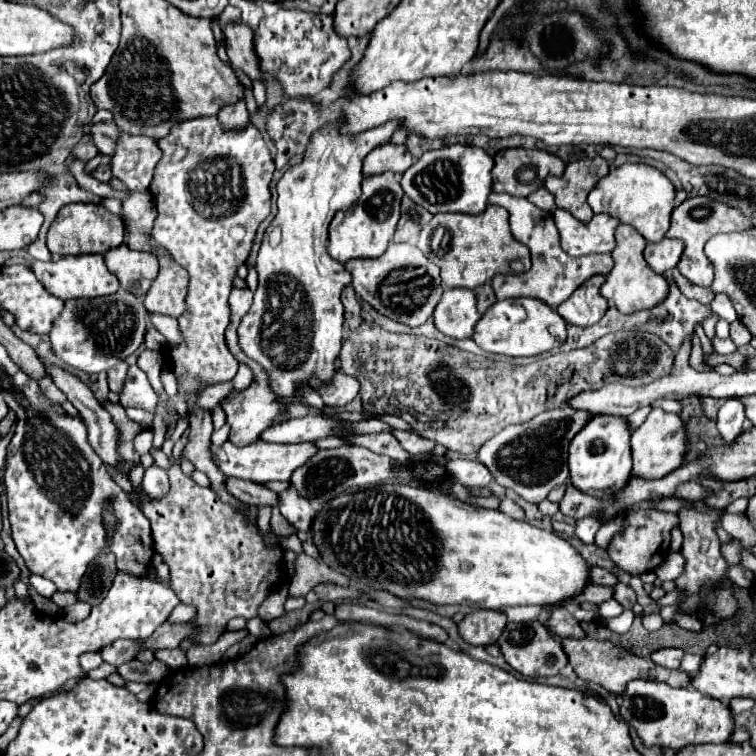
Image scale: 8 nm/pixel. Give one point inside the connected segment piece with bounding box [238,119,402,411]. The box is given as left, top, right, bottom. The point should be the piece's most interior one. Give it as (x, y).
(294, 328)

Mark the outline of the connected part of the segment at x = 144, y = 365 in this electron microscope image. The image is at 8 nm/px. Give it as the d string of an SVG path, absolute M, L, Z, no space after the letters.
M142 351L140 357L138 357L138 367L148 375L152 387L156 389L156 393L160 395L160 401L166 401L168 395L164 393L162 389L162 383L160 383L160 371L162 371L162 365L164 365L164 357L160 351Z

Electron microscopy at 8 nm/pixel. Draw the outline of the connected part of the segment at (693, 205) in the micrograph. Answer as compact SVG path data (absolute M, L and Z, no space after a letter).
M688 197L684 203L680 203L672 211L672 225L666 233L670 239L684 241L684 253L678 263L678 271L692 283L700 287L708 287L712 283L712 265L708 265L708 259L704 255L704 245L710 237L718 233L732 233L732 231L744 231L752 227L748 217L744 217L738 209L732 209L728 205L720 205L718 201L712 201L710 197Z

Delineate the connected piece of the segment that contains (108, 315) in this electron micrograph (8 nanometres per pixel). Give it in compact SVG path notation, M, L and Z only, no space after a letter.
M118 289L106 297L68 299L64 303L64 311L52 323L48 337L54 355L66 365L84 373L100 373L110 371L116 363L132 355L144 341L146 327L148 313L140 299L124 289Z

